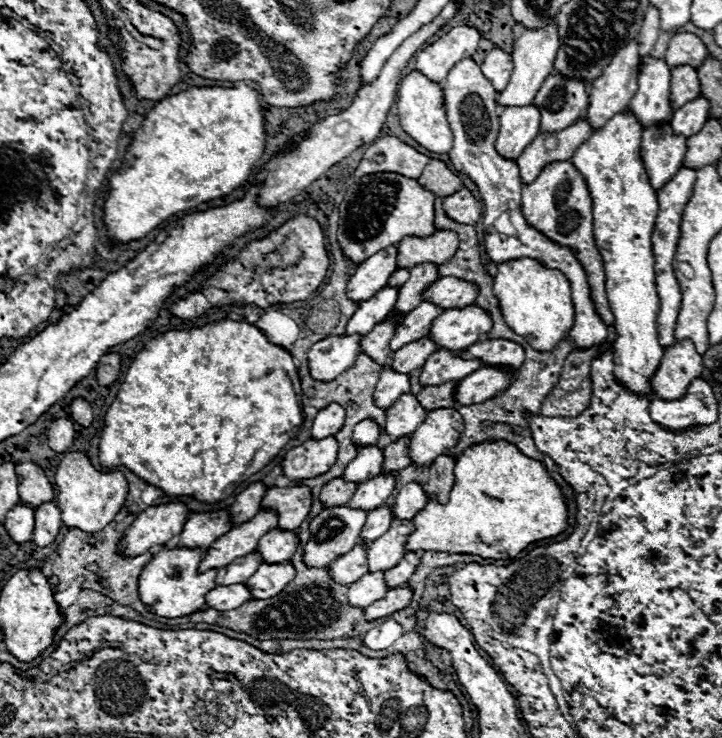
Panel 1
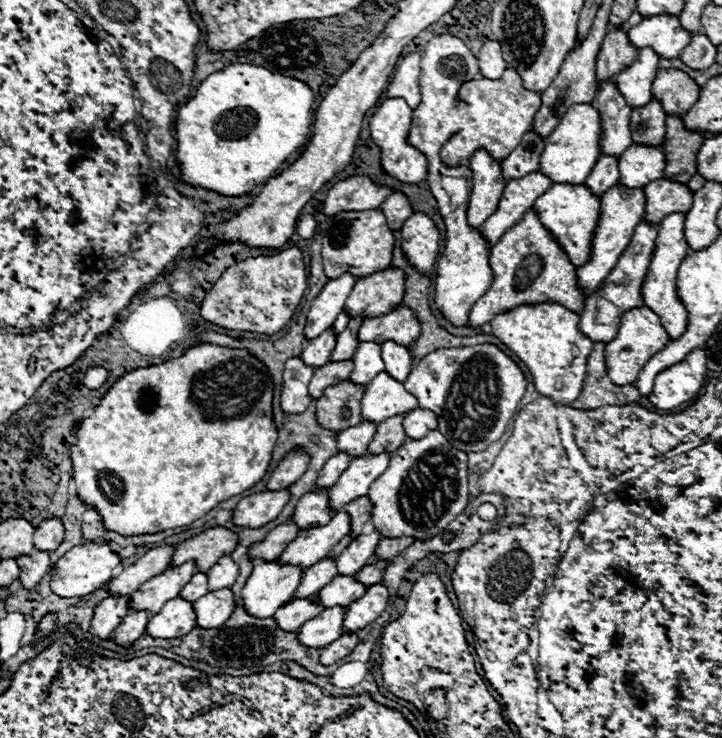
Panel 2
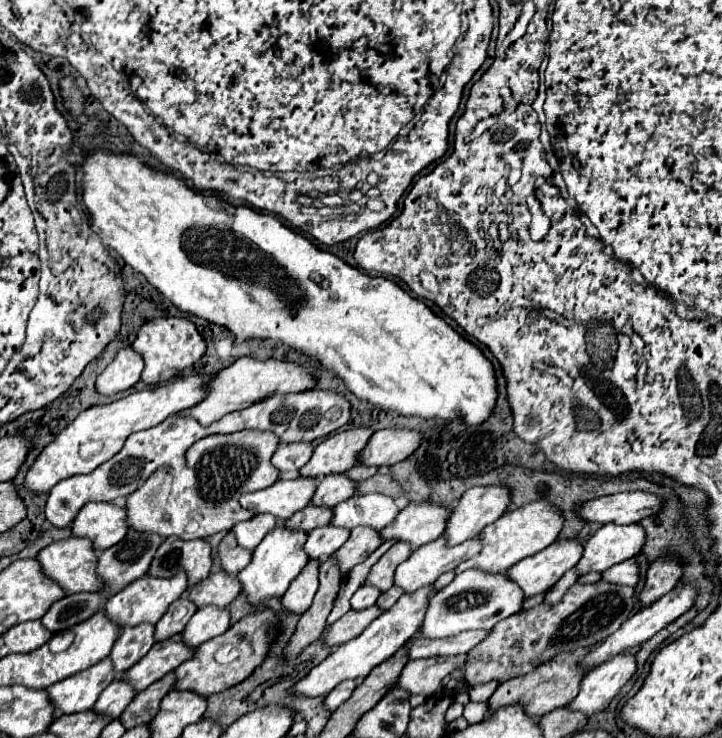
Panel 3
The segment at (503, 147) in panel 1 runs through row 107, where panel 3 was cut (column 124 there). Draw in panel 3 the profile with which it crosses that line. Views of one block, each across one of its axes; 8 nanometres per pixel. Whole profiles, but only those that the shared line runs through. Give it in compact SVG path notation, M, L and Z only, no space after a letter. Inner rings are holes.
M90 502L74 518L70 532L76 538L88 538L96 552L104 552L128 532L124 522L124 508L106 502Z

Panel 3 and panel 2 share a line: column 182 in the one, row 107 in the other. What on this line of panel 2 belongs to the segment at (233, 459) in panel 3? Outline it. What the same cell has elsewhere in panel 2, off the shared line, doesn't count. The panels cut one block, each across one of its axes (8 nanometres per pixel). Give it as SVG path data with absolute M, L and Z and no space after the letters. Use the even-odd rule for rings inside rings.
M506 70L500 80L470 80L460 86L458 98L468 104L470 114L462 124L462 130L456 132L440 150L440 158L446 166L466 162L480 148L484 148L496 162L502 162L532 128L534 116L540 108L540 94L522 88L522 80L514 70Z

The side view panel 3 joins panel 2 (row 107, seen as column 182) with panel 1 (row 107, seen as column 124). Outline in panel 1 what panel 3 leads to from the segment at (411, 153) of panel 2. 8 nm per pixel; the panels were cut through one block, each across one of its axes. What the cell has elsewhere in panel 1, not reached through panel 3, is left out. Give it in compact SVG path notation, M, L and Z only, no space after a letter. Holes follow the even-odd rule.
M410 72L398 88L396 94L396 106L398 106L398 116L400 116L400 126L402 130L414 138L422 148L436 152L436 154L446 154L452 148L452 132L446 124L446 114L442 110L442 88L436 82L430 82L426 76L420 72Z

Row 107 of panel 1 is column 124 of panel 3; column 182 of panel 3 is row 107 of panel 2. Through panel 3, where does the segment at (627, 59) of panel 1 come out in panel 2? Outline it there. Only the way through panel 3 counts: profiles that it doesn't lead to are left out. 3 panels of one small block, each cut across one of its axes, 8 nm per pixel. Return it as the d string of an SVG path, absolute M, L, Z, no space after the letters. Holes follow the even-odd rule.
M580 104L570 108L560 124L554 128L554 132L548 136L546 148L540 156L540 172L548 176L554 184L584 184L600 156L600 132L600 114L592 108L592 104Z

